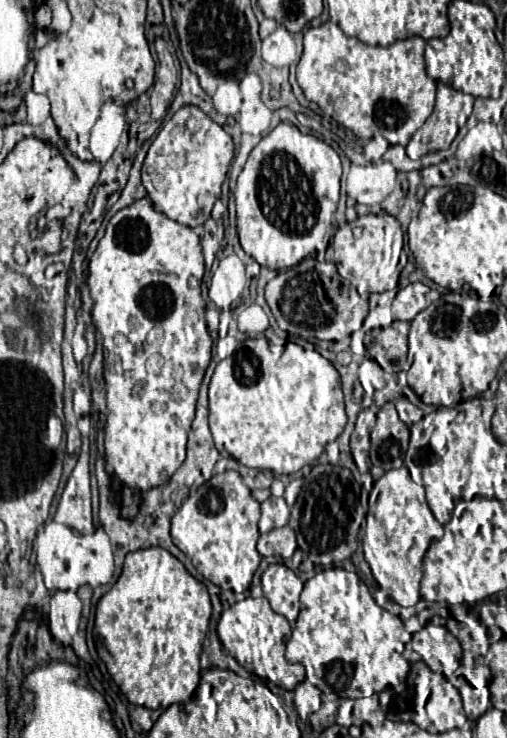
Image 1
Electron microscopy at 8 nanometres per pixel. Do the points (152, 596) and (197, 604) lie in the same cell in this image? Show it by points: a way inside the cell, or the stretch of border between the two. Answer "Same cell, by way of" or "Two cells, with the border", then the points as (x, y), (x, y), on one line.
Same cell, by way of (159, 589)

